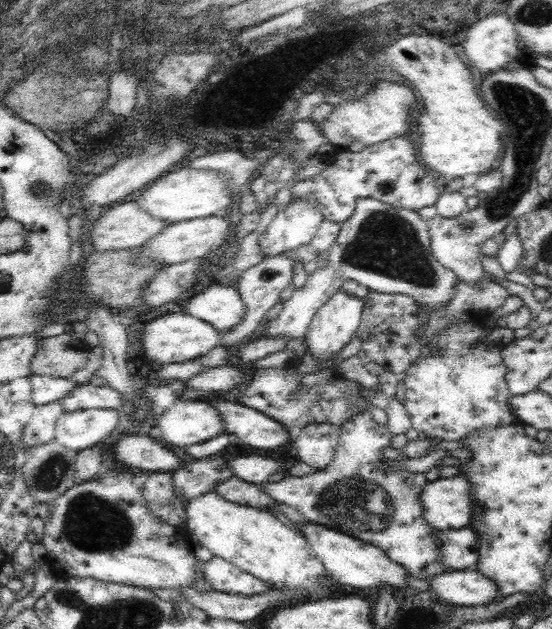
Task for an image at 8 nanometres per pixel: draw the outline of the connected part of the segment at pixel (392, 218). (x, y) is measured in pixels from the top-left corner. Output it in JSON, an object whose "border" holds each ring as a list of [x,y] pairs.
{"border":[[[361,198],[352,216],[341,223],[336,240],[326,252],[326,264],[308,275],[306,284],[283,304],[279,316],[265,329],[264,337],[304,342],[316,311],[341,291],[344,282],[356,282],[369,292],[404,294],[429,310],[438,310],[452,299],[456,278],[452,270],[443,268],[433,258],[427,222],[417,211],[394,208],[376,198]]]}

